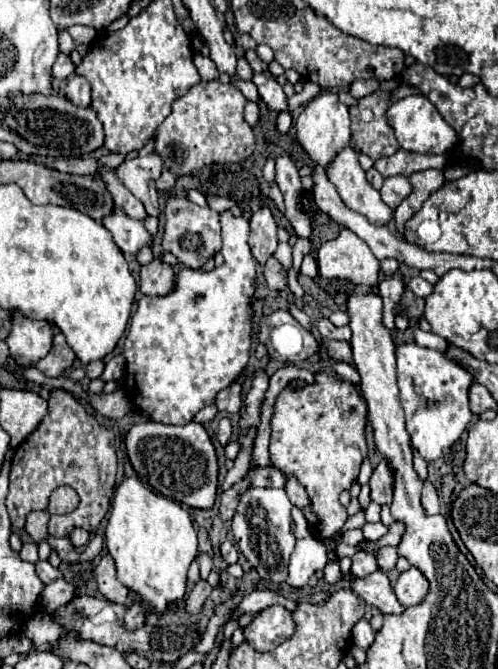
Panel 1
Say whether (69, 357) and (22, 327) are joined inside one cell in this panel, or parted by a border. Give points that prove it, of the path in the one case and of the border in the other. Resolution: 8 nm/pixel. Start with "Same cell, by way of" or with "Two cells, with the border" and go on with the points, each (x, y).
Two cells, with the border (34, 365), (37, 364), (41, 359), (43, 359), (43, 357), (46, 357), (47, 353), (49, 353), (49, 351), (51, 350), (55, 329)

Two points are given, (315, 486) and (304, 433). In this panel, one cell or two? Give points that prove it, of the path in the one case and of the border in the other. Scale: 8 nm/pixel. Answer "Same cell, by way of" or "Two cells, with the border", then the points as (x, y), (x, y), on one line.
Same cell, by way of (299, 443)

